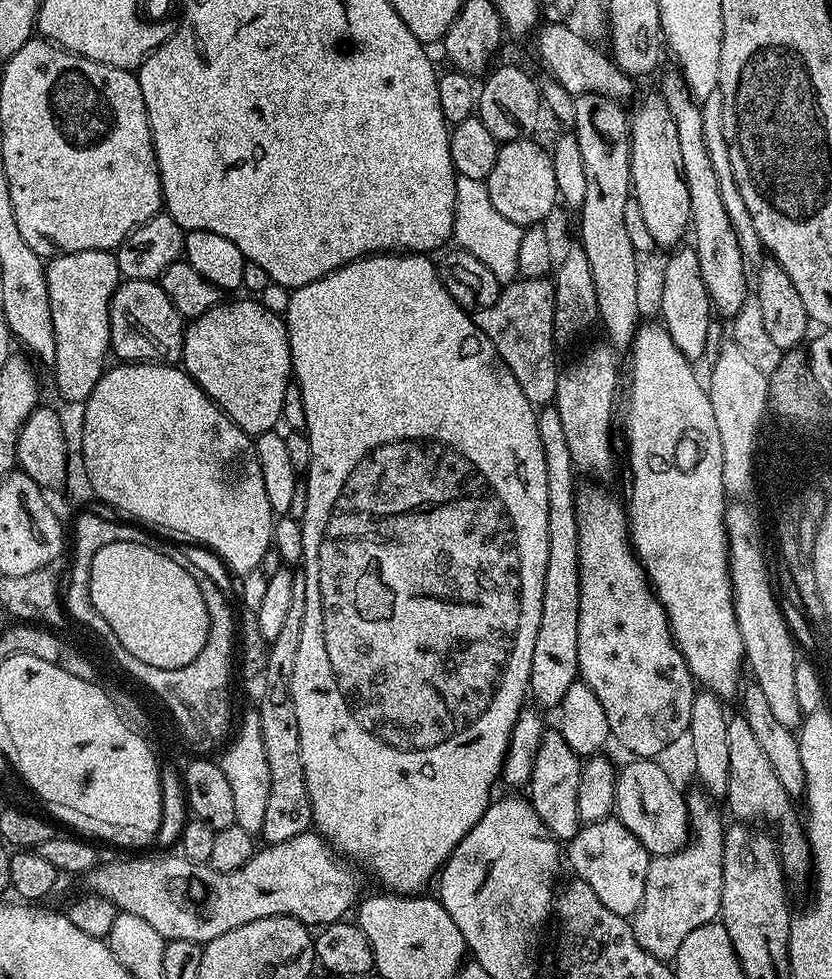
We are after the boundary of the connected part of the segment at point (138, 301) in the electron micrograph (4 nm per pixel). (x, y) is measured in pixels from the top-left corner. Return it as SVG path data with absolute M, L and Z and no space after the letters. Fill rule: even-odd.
M124 280L116 288L110 302L110 352L120 362L139 362L142 364L181 363L184 355L184 330L186 321L178 314L174 302L166 298L166 290L155 280Z

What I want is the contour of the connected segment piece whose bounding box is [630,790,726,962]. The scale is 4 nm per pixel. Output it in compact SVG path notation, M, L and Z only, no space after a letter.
M703 790L688 792L688 818L690 839L688 847L669 856L649 859L646 870L646 890L642 894L640 909L631 917L634 938L654 958L665 962L675 961L678 946L698 926L713 923L722 906L722 850L726 820L720 817L713 797Z

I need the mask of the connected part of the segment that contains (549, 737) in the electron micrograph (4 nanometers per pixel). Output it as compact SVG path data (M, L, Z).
M559 730L545 731L538 754L534 756L532 777L527 782L526 792L529 792L527 795L546 830L550 830L550 834L560 842L574 839L582 827L578 818L578 778L581 767L581 757L570 750L570 746L566 746L566 738L562 738Z

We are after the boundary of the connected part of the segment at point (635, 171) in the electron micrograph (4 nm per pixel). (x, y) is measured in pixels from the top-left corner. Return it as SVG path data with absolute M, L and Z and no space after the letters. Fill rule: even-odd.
M656 90L646 93L640 100L640 109L630 116L630 174L631 195L641 207L642 219L650 230L655 247L660 250L675 249L692 223L690 190L682 174L678 126L674 126L674 118L670 118L664 97Z

